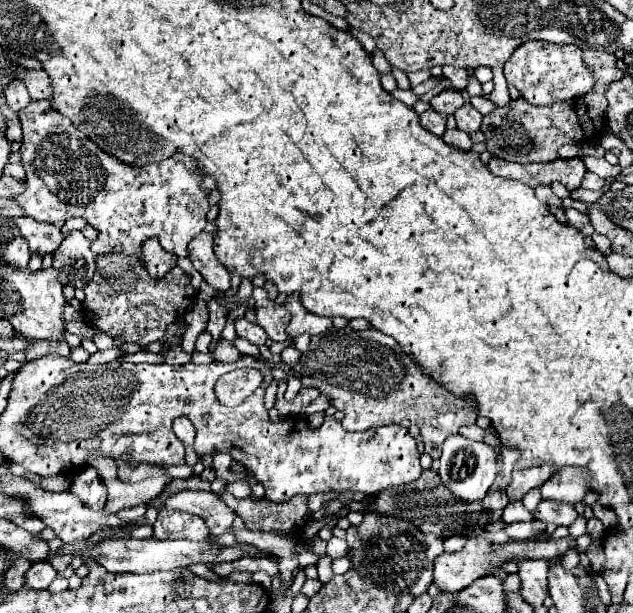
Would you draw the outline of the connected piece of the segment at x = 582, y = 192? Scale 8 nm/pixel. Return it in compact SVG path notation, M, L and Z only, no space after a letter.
M612 178L606 180L605 185L598 191L586 190L582 187L570 192L570 197L587 204L595 203L604 193L606 193L613 182Z

